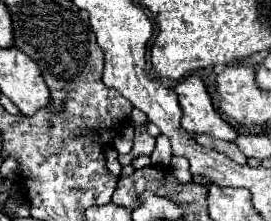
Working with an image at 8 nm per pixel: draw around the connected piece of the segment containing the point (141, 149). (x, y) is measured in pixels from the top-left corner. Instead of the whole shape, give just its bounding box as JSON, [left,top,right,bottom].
[119,125,155,165]

